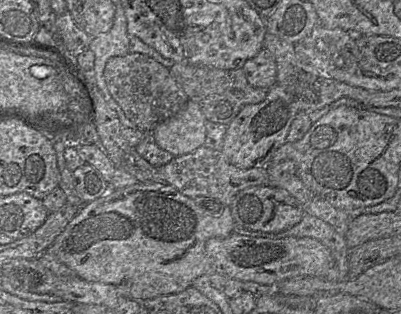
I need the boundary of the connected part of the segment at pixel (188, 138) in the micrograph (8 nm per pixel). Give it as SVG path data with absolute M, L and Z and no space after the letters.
M193 101L152 131L156 144L175 156L189 154L205 143L207 119Z

